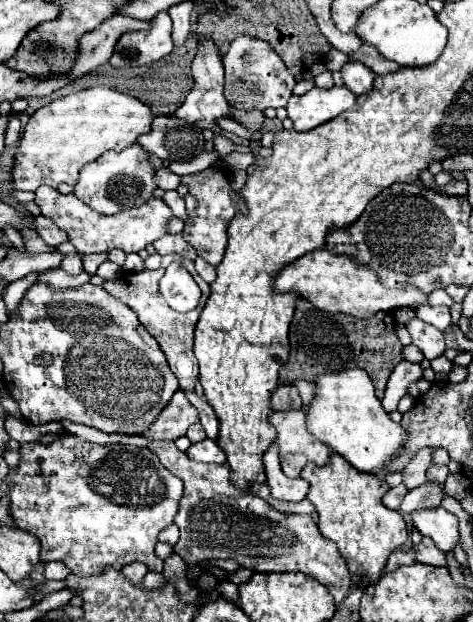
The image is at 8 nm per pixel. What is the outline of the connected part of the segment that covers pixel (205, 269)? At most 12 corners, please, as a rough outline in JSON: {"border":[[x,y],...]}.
{"border":[[197,257],[195,269],[205,283],[215,279],[215,267]]}

